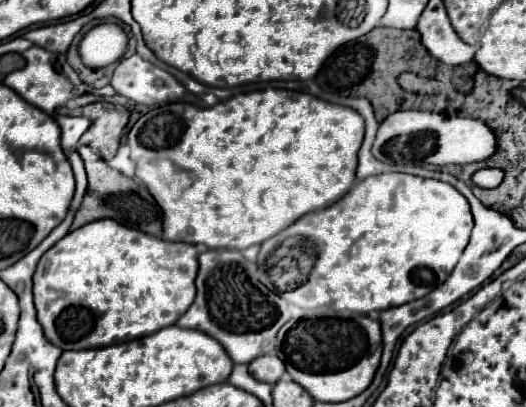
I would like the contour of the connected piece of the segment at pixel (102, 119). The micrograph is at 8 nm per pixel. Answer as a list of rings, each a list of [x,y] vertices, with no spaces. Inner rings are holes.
[[[95,102],[95,104],[83,106],[83,108],[75,108],[75,110],[59,108],[57,112],[69,114],[69,116],[89,116],[91,126],[85,132],[85,138],[81,138],[79,142],[91,146],[93,150],[97,148],[105,160],[111,160],[115,156],[115,152],[119,148],[121,132],[129,122],[129,110],[125,106]]]

